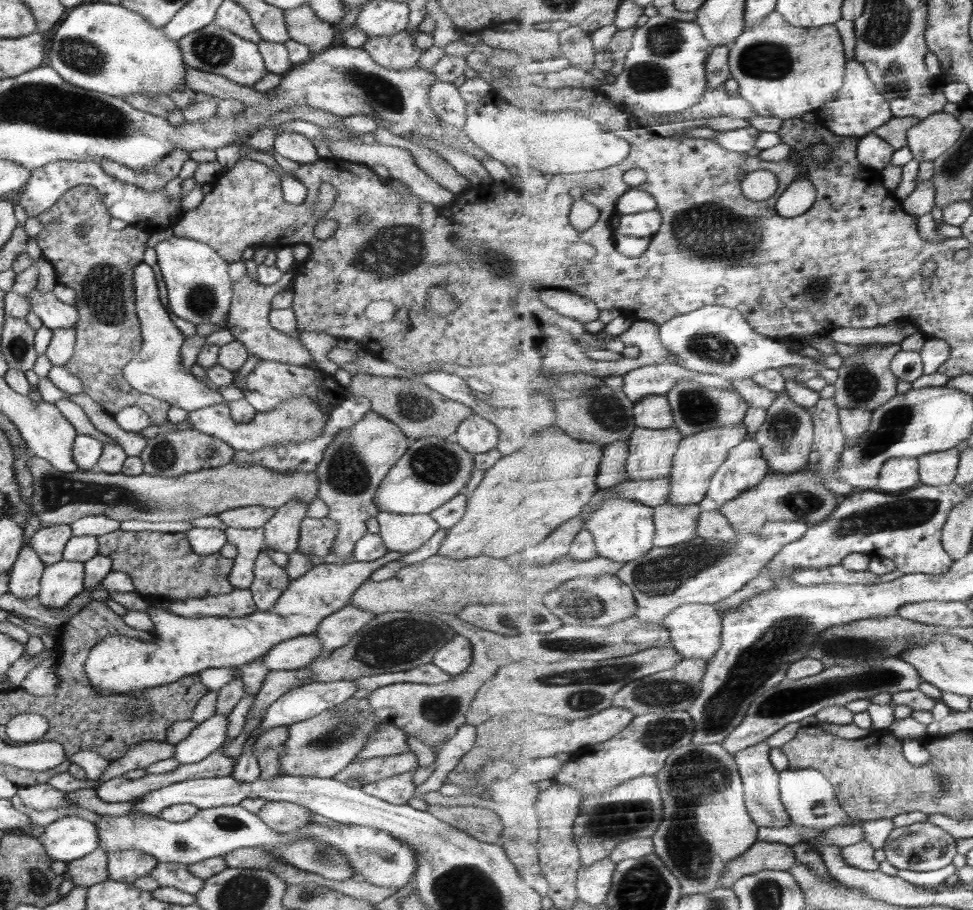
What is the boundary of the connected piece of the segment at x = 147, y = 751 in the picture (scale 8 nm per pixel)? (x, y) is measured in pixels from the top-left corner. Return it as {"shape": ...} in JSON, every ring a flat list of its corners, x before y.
{"shape":[[143,740,131,744,125,756,110,762,108,768,98,780,107,781,127,773,129,770,144,770,159,760,172,759,175,755,175,745,166,741]]}

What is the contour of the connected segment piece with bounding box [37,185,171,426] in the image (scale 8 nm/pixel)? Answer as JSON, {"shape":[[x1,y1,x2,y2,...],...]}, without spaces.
{"shape":[[90,185,75,186,67,190,48,210,37,216,43,224,42,230,37,235,38,246,42,251,41,256,52,264,57,282,69,286,77,296,74,305,78,309,80,319,74,324,75,350,65,368,80,382,82,392,89,395,109,415,115,415,125,407,138,407,148,414,152,425,162,426,169,421,167,412,171,407,168,402,162,402,158,398,152,398,134,390,124,380,124,374,122,374,124,366,127,366,130,360,140,353,143,344,140,322,135,309,133,276,135,268,142,263,146,250,145,244,150,235,128,224,123,229,114,230,109,226,112,217,100,193]]}

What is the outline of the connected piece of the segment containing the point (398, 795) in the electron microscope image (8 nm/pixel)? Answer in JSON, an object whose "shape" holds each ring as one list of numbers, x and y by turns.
{"shape":[[407,772,366,783,361,789,370,796,380,797,388,803,408,805,408,801,416,796,416,785,412,777,413,773]]}

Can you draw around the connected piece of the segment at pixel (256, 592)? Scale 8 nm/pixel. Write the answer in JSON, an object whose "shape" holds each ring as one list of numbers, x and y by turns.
{"shape":[[260,552,253,568,254,580,249,591,257,610,272,609,280,595,288,588,290,578,267,554]]}

